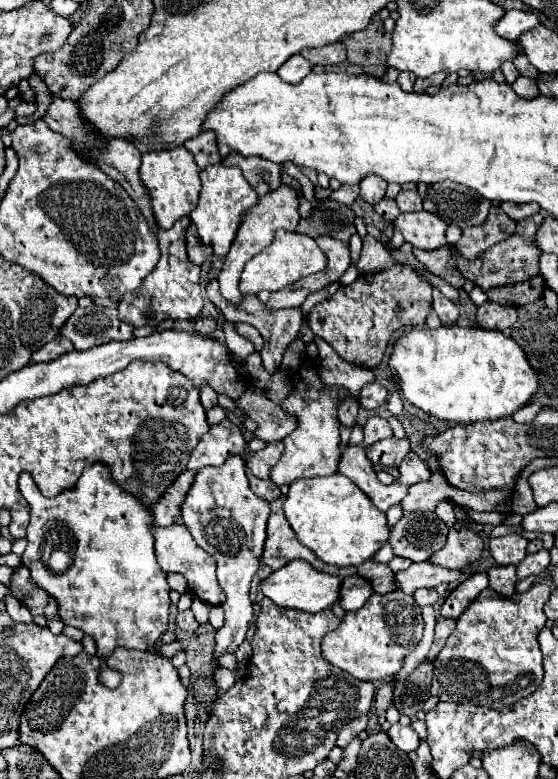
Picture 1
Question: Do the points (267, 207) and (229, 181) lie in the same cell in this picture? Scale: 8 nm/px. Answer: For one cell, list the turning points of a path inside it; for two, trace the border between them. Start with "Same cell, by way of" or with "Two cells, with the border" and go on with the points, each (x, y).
Two cells, with the border (225, 257), (228, 255), (245, 213), (258, 203), (259, 197)

